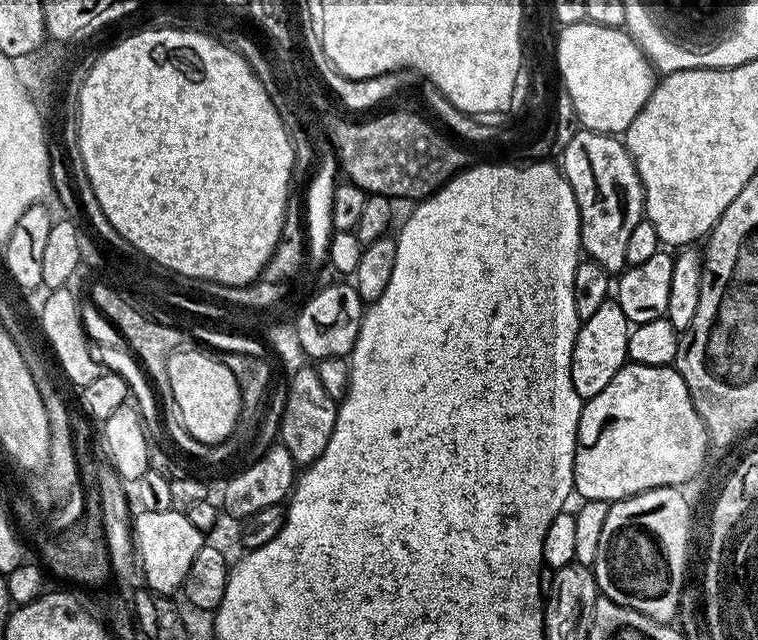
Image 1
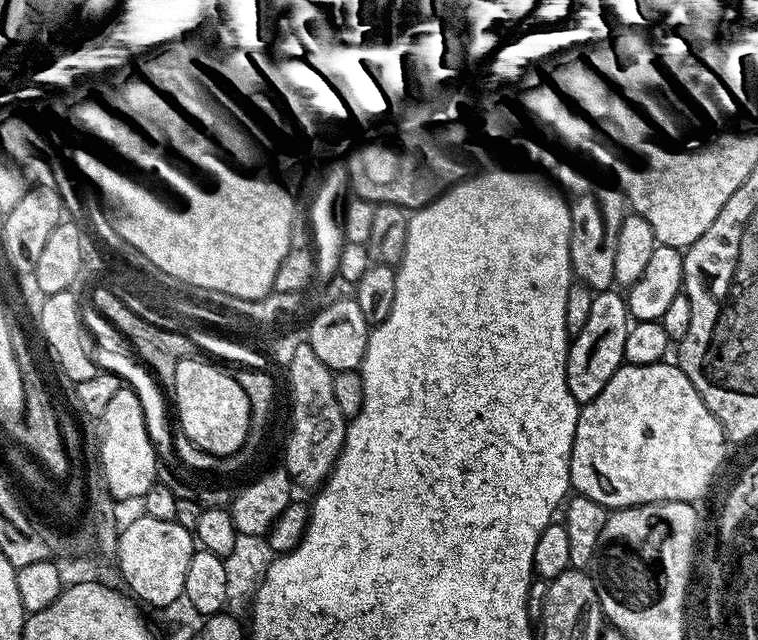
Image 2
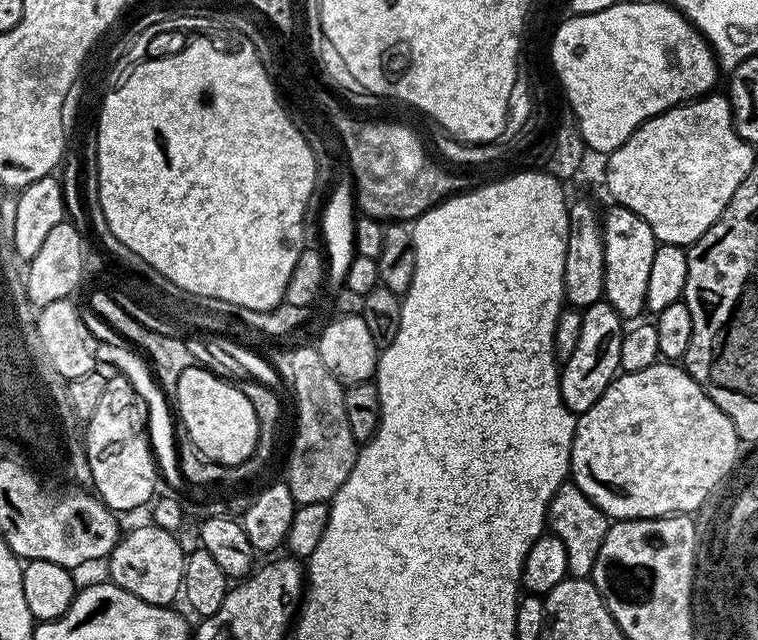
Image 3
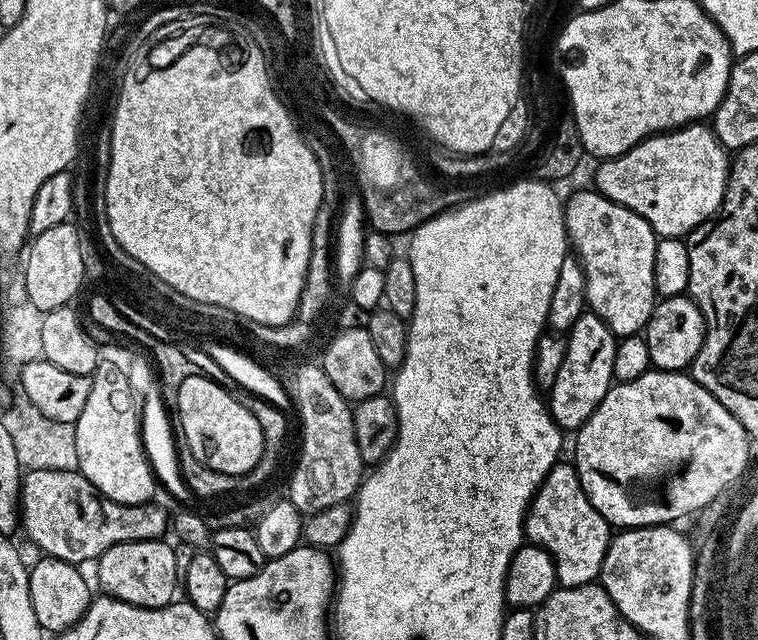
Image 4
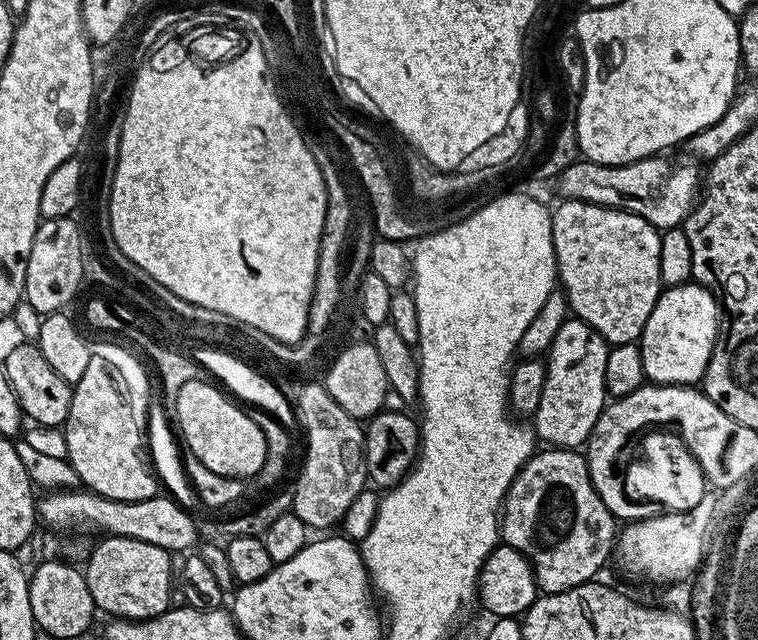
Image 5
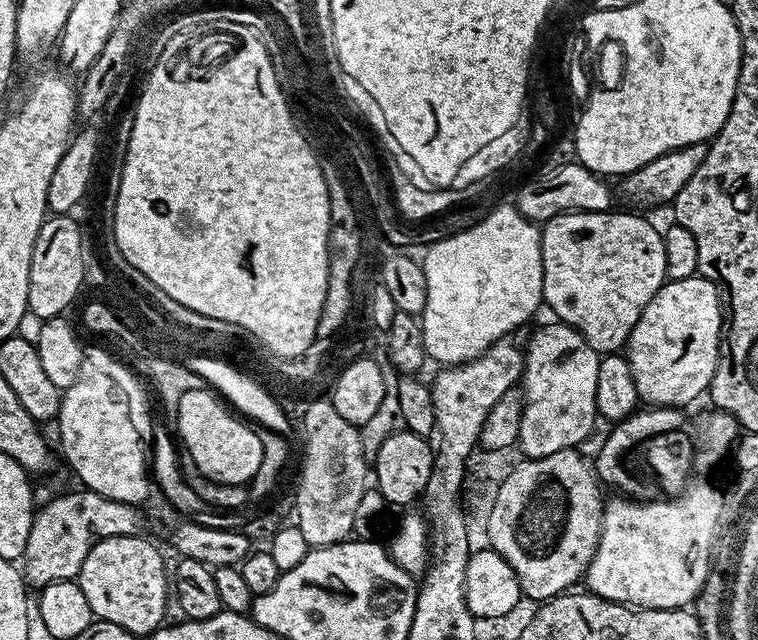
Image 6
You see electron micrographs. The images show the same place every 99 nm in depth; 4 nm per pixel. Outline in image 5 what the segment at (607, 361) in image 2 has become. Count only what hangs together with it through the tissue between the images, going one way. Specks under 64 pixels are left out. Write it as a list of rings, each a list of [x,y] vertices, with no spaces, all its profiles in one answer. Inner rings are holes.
[[[569,318],[558,330],[546,353],[546,390],[542,390],[542,402],[538,402],[534,417],[534,431],[545,445],[573,450],[587,445],[594,422],[598,422],[606,407],[604,387],[609,347],[602,334],[581,320]]]

